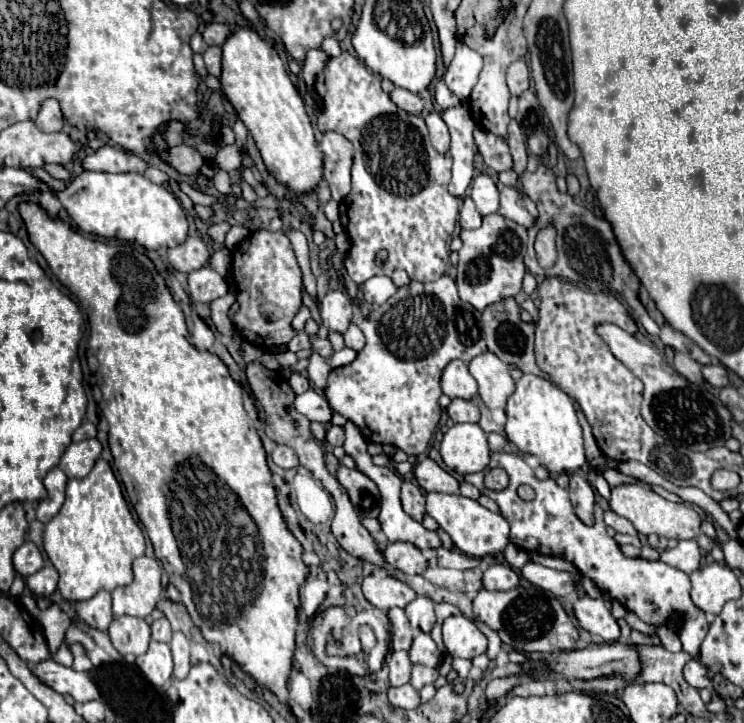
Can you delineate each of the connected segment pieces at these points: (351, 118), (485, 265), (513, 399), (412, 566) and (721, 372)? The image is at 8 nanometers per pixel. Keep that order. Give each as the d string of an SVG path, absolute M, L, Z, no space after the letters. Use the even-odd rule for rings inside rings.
M342 53L340 57L334 57L334 59L330 59L330 61L326 63L324 71L322 71L322 73L318 75L318 79L316 79L316 91L318 91L318 95L322 97L322 103L324 103L324 107L322 107L322 111L320 111L320 115L318 115L318 129L320 129L322 133L327 131L340 133L340 135L344 135L344 137L354 145L352 191L350 191L350 193L344 197L344 201L340 203L340 221L342 221L342 225L344 225L348 237L350 237L350 243L352 243L352 247L350 247L350 251L348 251L348 255L346 255L346 259L344 259L344 267L346 267L348 275L352 277L352 281L356 281L358 285L362 285L366 279L370 279L370 277L374 277L374 275L390 275L394 269L400 267L400 269L404 269L404 271L410 275L412 281L428 283L428 281L440 279L440 277L446 273L446 265L450 263L450 249L448 249L448 243L450 243L452 231L454 231L454 227L456 227L456 221L458 221L458 207L460 207L460 199L448 193L452 159L446 157L446 155L442 155L442 153L438 153L438 151L432 147L424 119L418 117L418 115L408 115L406 111L402 111L400 107L396 107L396 105L390 101L388 93L382 91L382 87L380 87L380 77L372 75L372 73L364 67L364 63L362 63L360 59L356 59L356 57L352 57L350 53ZM382 249L388 251L386 263L376 263L376 261L374 261L374 255L376 255L378 251L382 251Z
M498 213L486 215L482 219L482 225L478 229L462 229L460 233L462 239L462 249L458 251L460 261L458 261L458 277L456 285L460 291L460 299L476 307L478 311L484 311L488 305L516 297L522 289L522 277L526 273L524 267L524 239L526 239L526 229L520 227L518 223L504 219Z
M522 375L516 381L516 391L508 399L506 415L506 437L522 453L542 459L542 465L550 473L572 473L586 463L582 429L572 399L558 387L552 387L550 381L536 375Z
M388 543L382 555L390 567L402 571L404 575L420 575L428 567L422 551L412 543Z
M704 365L702 375L712 387L722 389L728 385L728 371L722 365Z

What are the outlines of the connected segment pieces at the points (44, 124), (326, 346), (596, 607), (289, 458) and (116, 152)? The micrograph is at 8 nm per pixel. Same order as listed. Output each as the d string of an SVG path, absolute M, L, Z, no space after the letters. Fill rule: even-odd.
M46 99L42 103L42 109L36 117L36 125L44 133L58 133L62 131L62 111L60 105L54 99Z
M312 335L310 337L310 343L312 343L312 349L316 351L316 353L320 353L322 357L330 357L332 355L332 345L330 345L330 341L328 339L322 339L322 337L318 337L318 335Z
M584 595L574 601L572 609L580 627L588 633L602 637L606 643L612 643L620 637L620 627L602 599L592 599Z
M276 445L276 449L272 451L272 459L278 467L284 467L284 469L298 467L298 457L296 457L294 449L290 449L286 445Z
M104 145L102 149L98 149L86 157L82 161L82 167L86 171L106 171L106 173L134 171L134 173L142 173L148 167L148 163L142 161L138 155L132 155L124 149Z

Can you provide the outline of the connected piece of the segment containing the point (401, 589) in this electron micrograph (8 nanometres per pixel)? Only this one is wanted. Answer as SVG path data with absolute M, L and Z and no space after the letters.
M374 571L364 577L362 591L364 597L382 611L388 611L392 607L406 607L412 599L418 597L406 581L388 575L386 571Z

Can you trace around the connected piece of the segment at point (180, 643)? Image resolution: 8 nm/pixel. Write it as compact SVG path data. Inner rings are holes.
M174 633L170 641L172 657L174 657L174 677L184 679L190 671L190 641L186 639L184 633Z

